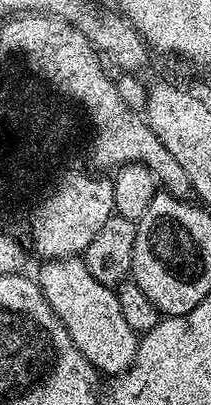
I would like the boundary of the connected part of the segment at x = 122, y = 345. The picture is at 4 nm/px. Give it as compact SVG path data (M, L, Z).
M66 256L63 260L50 260L42 265L41 273L35 276L37 285L59 322L67 326L71 342L75 342L75 346L95 365L98 373L112 378L126 372L137 358L139 333L127 326L117 292L96 280L91 270L87 270L84 259Z

